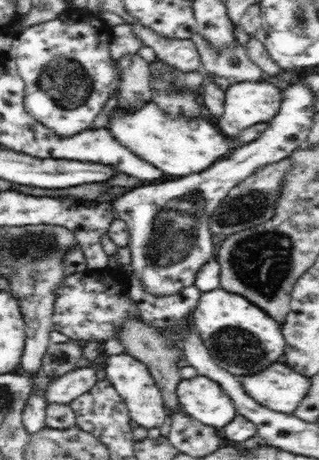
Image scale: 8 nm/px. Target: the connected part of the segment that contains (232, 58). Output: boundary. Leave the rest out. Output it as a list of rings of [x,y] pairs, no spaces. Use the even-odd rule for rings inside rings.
[[[199,33],[190,39],[197,45],[203,70],[208,77],[216,75],[225,77],[231,84],[266,78],[262,69],[248,57],[247,51],[240,44],[235,47],[225,47],[223,51],[216,51]]]

